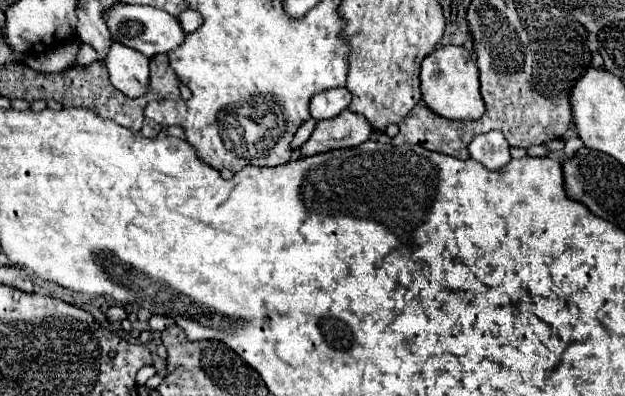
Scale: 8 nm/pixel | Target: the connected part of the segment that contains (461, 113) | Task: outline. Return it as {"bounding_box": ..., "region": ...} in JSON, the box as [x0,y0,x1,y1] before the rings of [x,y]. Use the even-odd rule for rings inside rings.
{"bounding_box":[420,45,484,119],"region":[[[446,45],[436,47],[430,55],[424,57],[420,69],[420,83],[422,83],[422,101],[434,109],[440,117],[448,119],[480,119],[484,113],[484,101],[480,97],[480,83],[478,83],[478,69],[476,61],[466,47]]]}

